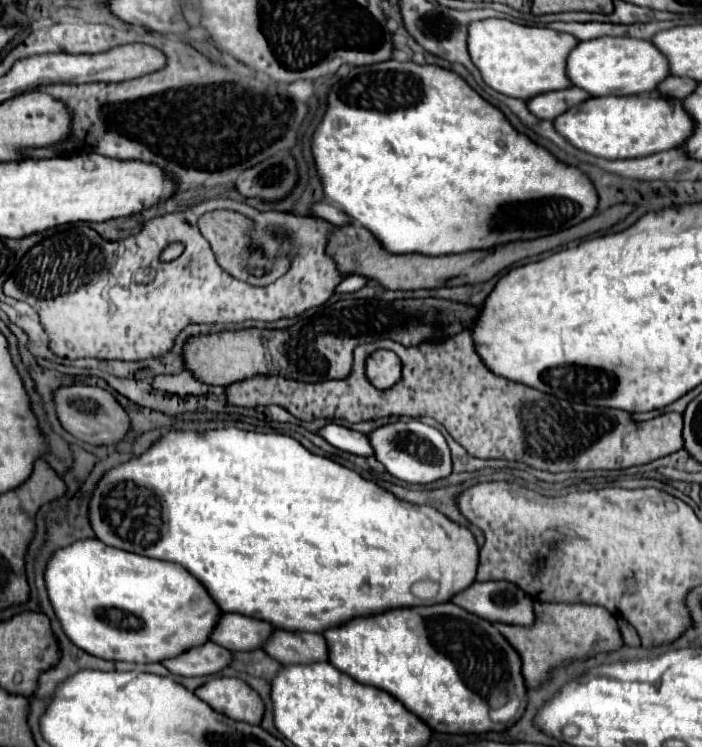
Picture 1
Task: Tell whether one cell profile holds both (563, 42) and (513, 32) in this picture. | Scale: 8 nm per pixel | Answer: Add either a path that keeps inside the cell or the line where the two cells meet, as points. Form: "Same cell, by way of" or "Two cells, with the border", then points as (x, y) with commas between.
Same cell, by way of (538, 35)

